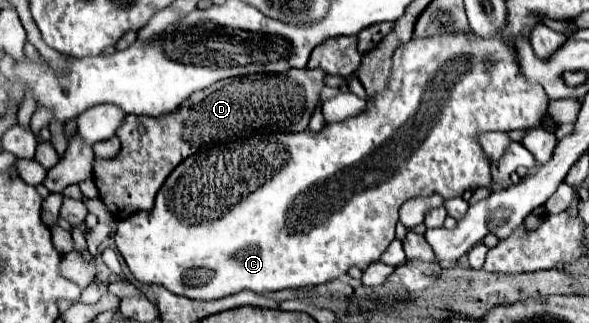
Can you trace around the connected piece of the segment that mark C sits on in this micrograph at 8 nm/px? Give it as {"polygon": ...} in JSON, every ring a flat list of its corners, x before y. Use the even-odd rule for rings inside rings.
{"polygon":[[441,34,431,38,413,38,411,42,399,46,393,54,393,70,383,94,377,94,371,102,367,112,347,118,339,124,327,124,321,132,297,132,297,134,271,134,265,138,249,138,239,144,231,144,229,150,219,146,199,150,197,154,185,158,165,180,155,196,155,206,149,212,135,212,129,218,117,222,115,230,115,244,125,258,129,270,141,284,159,284,171,290,173,294,195,298,195,300,217,300,241,290,251,290,257,294,275,292,285,288,305,288,305,286,319,286,329,280,343,276,349,268,357,266,365,270,371,262,377,262,381,254,387,250,391,240,395,238,395,224,397,212,403,202,417,198,417,196,431,196,441,194,443,198,457,198,463,196,467,188,479,188,491,184,491,162,483,154,481,146,477,144,479,132,489,130,525,130,535,128,547,116,549,98,543,94,541,86,527,82,519,74,519,66,515,66,515,58,511,58,511,46,499,38,479,38,467,34],[483,58,495,58,495,66,491,66,491,74,487,74,487,66,483,66]]}

